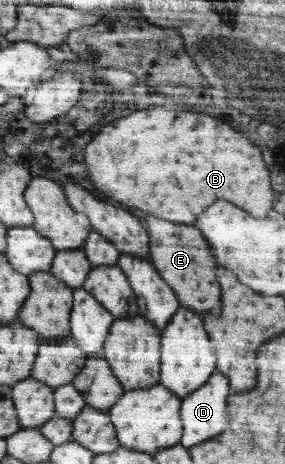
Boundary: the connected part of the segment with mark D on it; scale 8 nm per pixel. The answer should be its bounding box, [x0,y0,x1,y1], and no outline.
[181,373,230,448]

